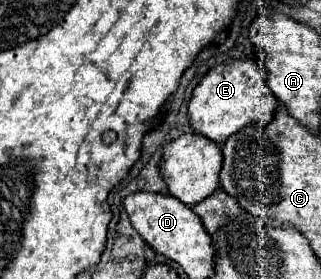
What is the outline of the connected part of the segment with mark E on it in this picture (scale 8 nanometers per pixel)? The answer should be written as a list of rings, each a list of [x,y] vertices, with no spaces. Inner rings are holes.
[[[232,59],[232,65],[214,65],[194,87],[192,99],[188,103],[188,119],[194,131],[222,145],[226,137],[236,133],[236,129],[246,127],[248,123],[268,125],[276,107],[278,99],[266,83],[266,71],[252,59]]]

